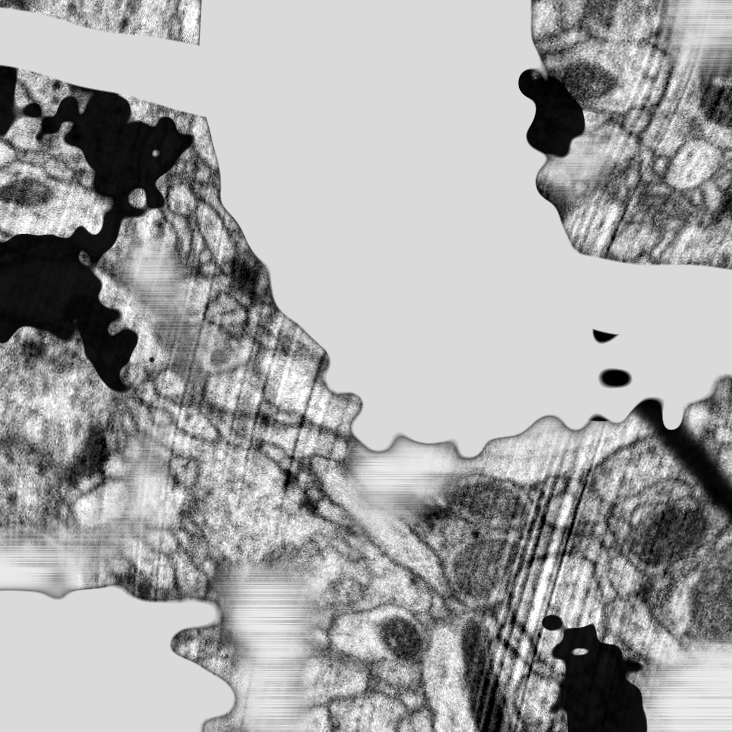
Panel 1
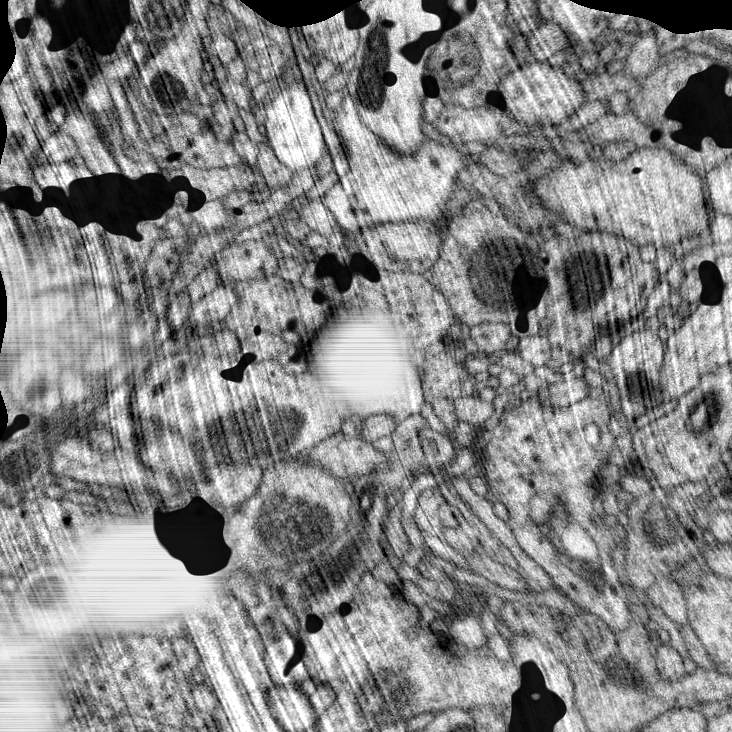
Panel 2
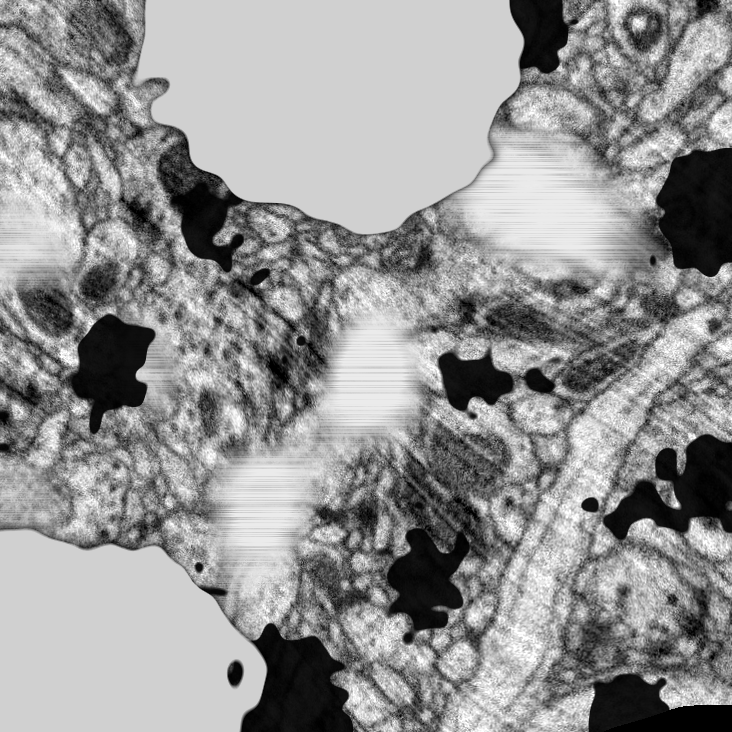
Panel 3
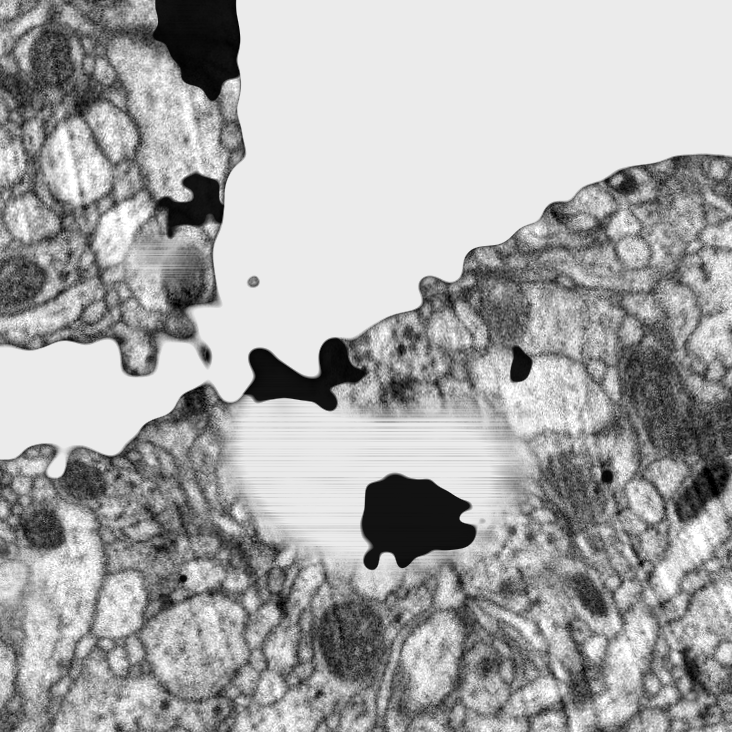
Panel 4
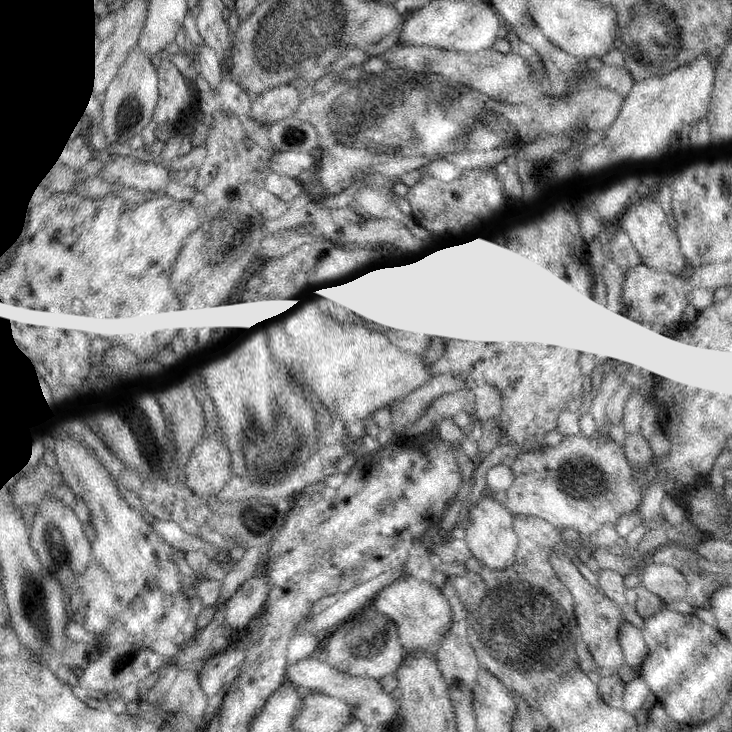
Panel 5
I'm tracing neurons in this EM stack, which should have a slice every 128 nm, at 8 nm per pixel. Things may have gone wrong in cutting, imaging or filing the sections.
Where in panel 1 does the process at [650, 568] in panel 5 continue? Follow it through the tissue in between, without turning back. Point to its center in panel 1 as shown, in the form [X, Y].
[628, 619]

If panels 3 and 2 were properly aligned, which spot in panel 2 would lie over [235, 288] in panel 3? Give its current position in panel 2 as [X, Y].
[510, 405]

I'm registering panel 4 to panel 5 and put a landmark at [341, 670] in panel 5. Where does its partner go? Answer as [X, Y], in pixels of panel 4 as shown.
[509, 698]

